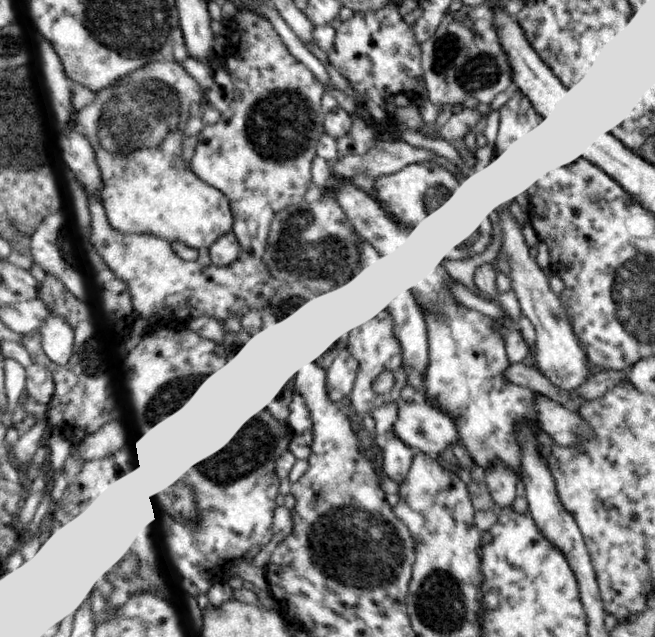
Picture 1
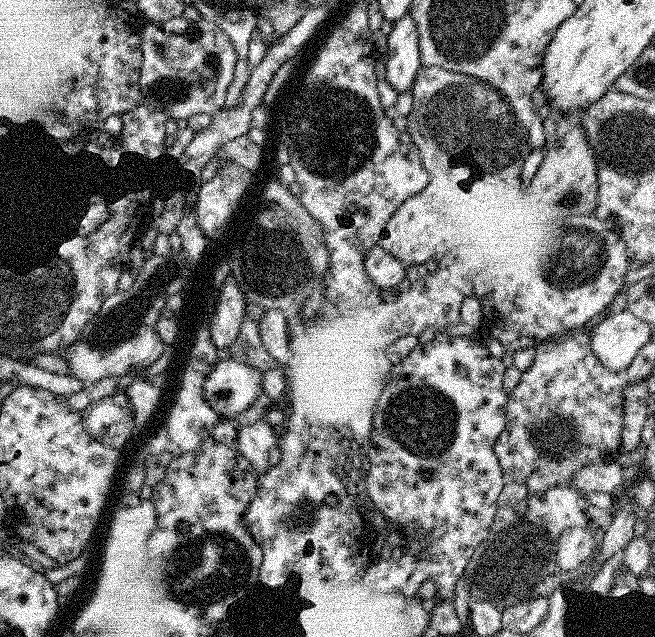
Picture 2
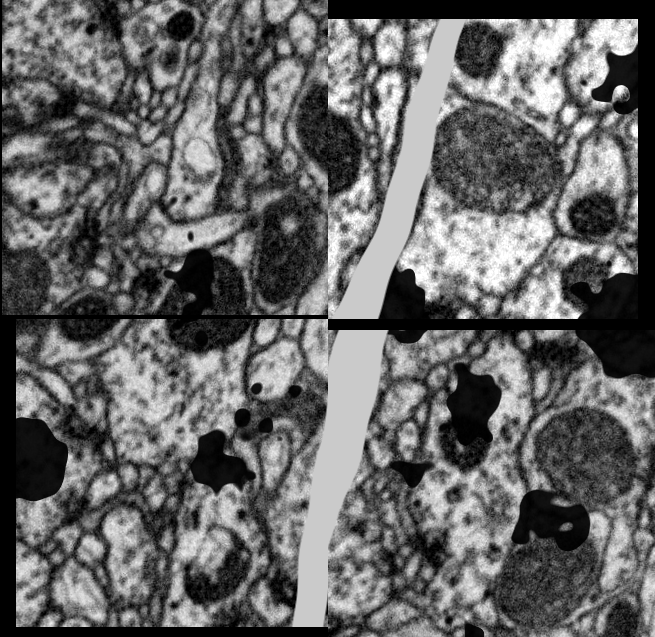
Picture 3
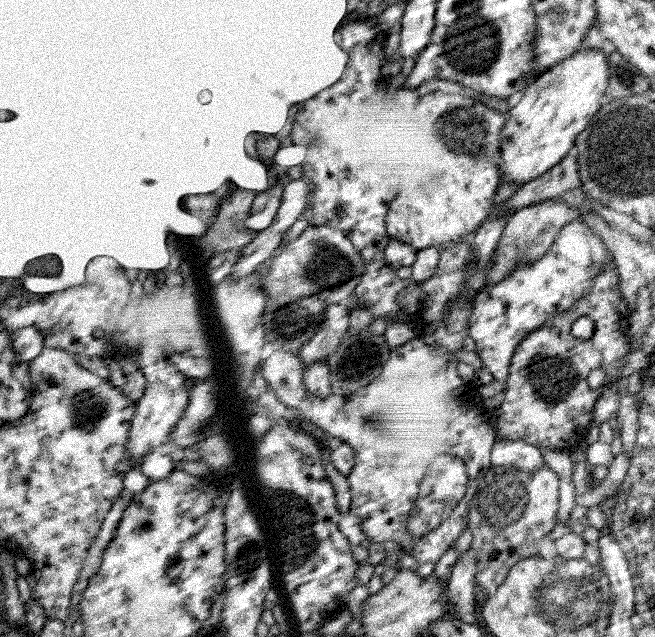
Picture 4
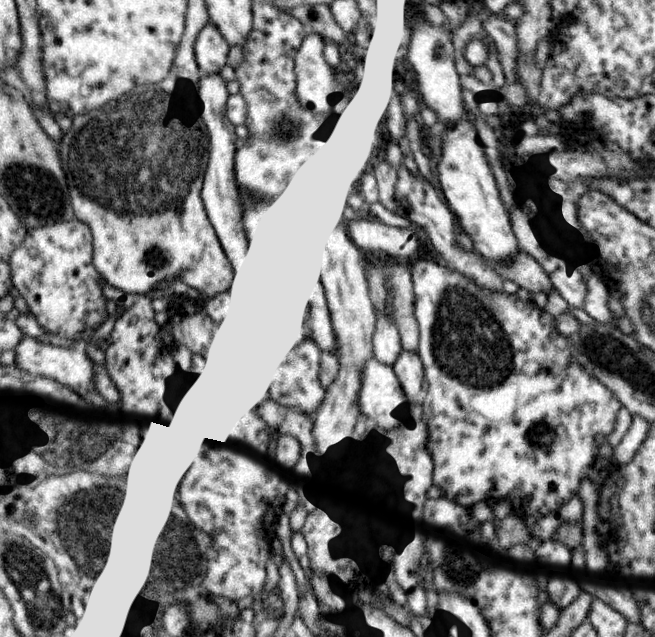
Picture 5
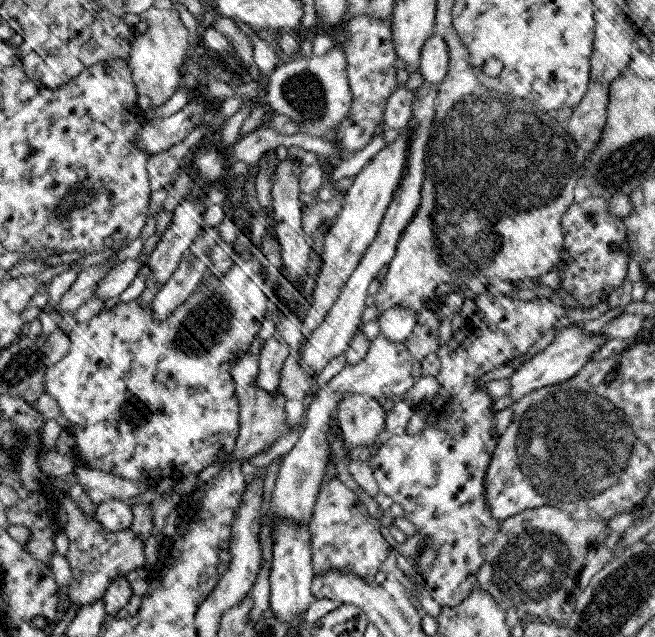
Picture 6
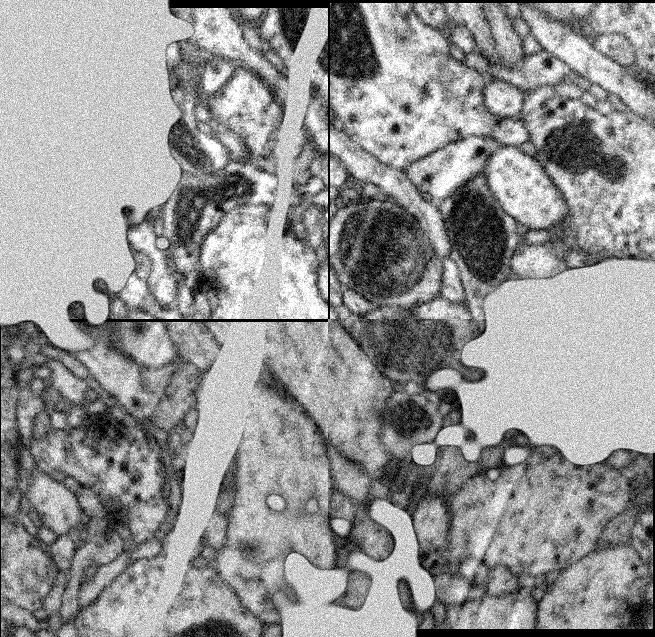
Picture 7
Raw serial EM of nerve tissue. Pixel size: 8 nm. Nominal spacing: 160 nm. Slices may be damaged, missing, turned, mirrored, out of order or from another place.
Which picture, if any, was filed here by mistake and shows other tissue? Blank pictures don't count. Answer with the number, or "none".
7

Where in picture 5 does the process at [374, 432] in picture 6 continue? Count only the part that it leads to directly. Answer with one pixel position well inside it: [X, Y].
[351, 313]

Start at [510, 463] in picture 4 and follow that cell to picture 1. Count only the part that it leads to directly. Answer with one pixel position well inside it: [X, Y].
[114, 438]

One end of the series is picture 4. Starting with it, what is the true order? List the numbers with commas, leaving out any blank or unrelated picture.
4, 1, 2, 3, 5, 6

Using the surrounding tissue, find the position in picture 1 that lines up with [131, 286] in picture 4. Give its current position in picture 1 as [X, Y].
[556, 310]

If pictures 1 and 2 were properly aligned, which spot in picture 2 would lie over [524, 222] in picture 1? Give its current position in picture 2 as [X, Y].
[163, 218]

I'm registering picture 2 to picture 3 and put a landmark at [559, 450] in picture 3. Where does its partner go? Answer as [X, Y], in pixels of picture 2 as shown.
[535, 431]

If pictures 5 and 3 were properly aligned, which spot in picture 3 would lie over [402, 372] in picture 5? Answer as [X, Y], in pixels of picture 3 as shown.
[278, 332]

